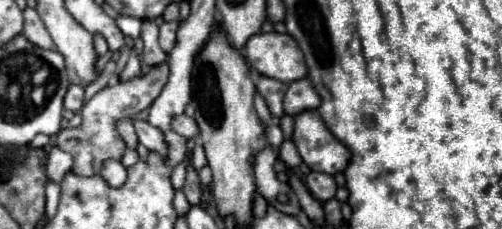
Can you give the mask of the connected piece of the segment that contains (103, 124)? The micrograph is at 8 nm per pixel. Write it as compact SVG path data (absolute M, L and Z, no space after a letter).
M168 61L150 67L146 75L138 75L130 81L118 81L116 85L106 85L102 91L98 91L80 111L82 125L80 127L68 127L58 133L58 147L74 157L72 173L76 175L96 175L102 169L102 163L106 159L120 159L126 145L120 137L112 137L112 123L116 119L128 117L132 119L142 109L148 109L152 101L160 95L162 87L166 85L166 79L170 75Z

